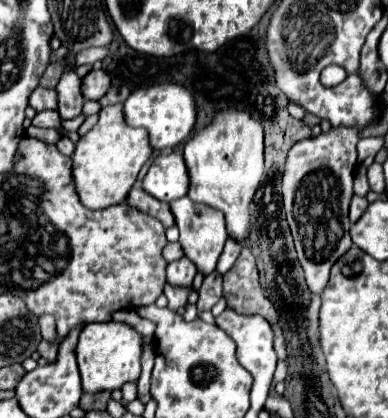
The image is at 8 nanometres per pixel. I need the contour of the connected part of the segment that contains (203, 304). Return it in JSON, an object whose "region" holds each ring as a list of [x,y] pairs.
{"region":[[[210,272],[204,282],[202,282],[202,288],[198,290],[200,298],[198,298],[198,312],[204,312],[204,310],[210,310],[222,296],[222,276],[218,276],[218,272]]]}

